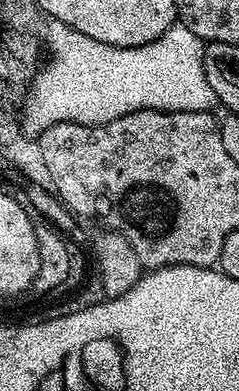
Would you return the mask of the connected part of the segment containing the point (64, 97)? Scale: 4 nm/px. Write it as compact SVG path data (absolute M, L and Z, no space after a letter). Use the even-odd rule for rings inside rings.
M54 23L49 31L50 49L47 57L40 63L39 69L29 83L29 89L19 110L19 121L24 133L40 136L51 124L74 122L88 126L102 126L119 116L127 116L140 110L166 110L167 112L212 111L218 101L207 80L204 71L206 43L201 41L191 28L175 24L163 32L163 36L154 42L142 46L112 46L99 40L92 42L83 34L73 34L65 26Z

